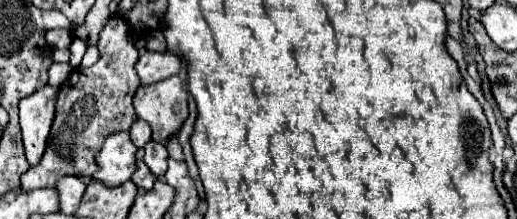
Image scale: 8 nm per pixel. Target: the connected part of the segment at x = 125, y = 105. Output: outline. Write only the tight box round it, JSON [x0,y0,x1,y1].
[20,17,140,191]

